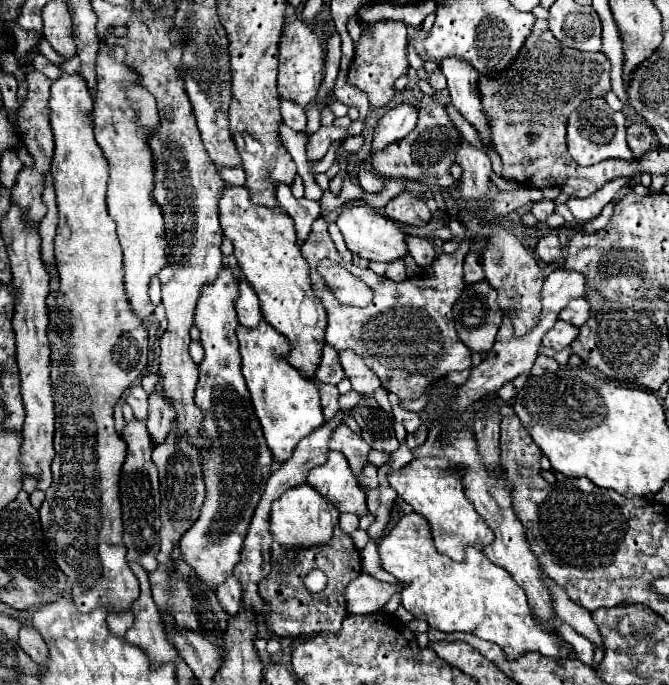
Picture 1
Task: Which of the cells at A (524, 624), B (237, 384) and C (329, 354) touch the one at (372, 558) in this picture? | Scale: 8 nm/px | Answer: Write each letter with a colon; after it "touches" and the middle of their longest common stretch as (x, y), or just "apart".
A: touches (383, 567)
B: apart
C: apart

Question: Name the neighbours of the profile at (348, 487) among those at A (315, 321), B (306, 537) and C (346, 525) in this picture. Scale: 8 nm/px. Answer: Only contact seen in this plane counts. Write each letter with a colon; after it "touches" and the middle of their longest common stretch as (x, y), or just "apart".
A: apart
B: touches (324, 497)
C: touches (351, 513)

